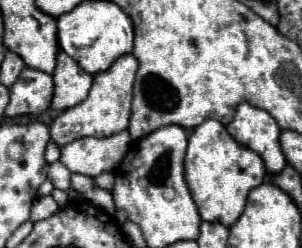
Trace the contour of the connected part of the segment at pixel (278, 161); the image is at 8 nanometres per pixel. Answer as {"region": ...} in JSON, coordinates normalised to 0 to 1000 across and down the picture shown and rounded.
{"region":[[[818,411],[785,427],[778,476],[752,500],[752,532],[805,589],[844,605],[884,669],[891,702],[917,702],[937,685],[944,629],[924,589],[930,516],[877,444],[858,444]]]}

